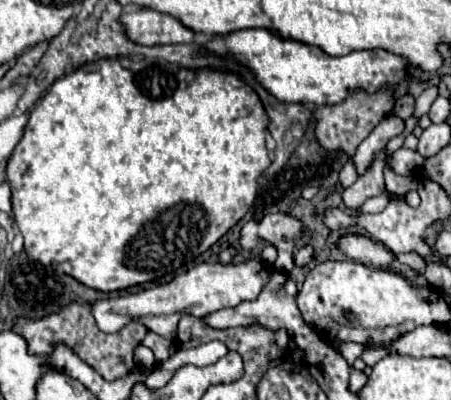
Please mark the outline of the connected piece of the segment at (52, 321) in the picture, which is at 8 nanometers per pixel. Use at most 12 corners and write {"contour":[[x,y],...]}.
{"contour":[[87,304],[17,330],[31,354],[65,344],[109,382],[135,368],[147,328],[105,334]]}

